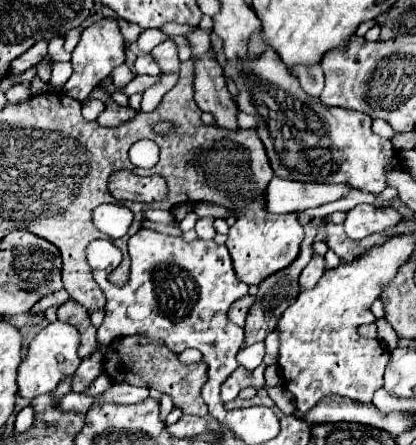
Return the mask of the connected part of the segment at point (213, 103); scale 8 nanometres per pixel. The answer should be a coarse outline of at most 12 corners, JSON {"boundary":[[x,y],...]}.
{"boundary":[[209,32],[187,34],[193,44],[195,100],[221,128],[237,128],[235,100],[209,54]]}

